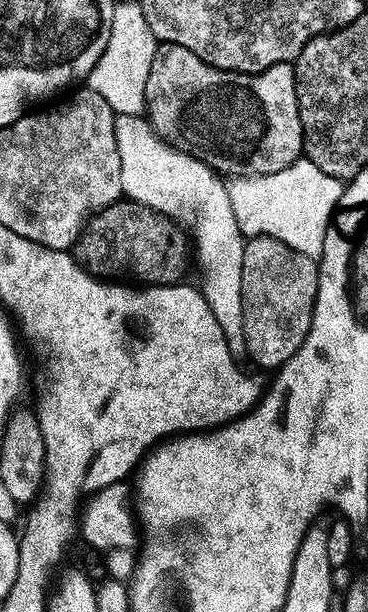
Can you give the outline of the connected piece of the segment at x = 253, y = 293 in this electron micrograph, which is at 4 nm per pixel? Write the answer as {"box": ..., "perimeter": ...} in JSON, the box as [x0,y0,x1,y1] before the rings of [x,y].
{"box":[242,237,318,370],"perimeter":[[[251,237],[244,247],[242,327],[246,353],[262,369],[277,370],[302,346],[318,294],[318,261],[271,237]]]}

